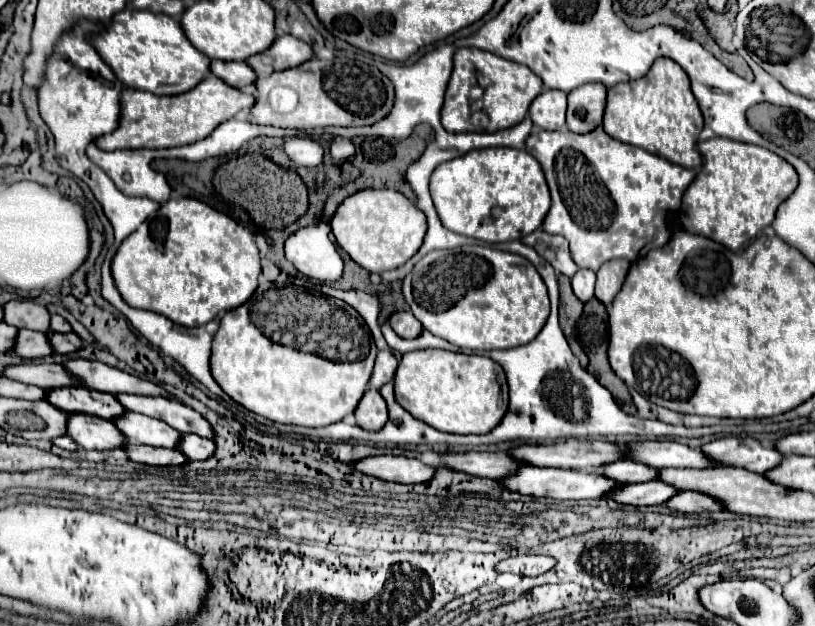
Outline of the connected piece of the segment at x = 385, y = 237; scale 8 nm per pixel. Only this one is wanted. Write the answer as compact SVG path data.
M359 190L347 196L335 210L329 226L337 244L365 270L385 272L403 266L423 244L427 232L425 214L397 190Z

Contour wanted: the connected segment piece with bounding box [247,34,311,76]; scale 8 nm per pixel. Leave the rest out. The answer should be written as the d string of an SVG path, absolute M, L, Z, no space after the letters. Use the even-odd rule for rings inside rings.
M283 34L277 36L275 42L263 54L255 54L255 58L247 60L247 64L255 70L257 76L269 76L271 70L279 72L285 68L293 68L309 58L311 58L309 44L297 40L295 36Z

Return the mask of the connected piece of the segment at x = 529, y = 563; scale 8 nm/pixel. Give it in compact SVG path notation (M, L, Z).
M515 556L501 560L497 572L513 572L523 576L539 576L555 566L555 560L549 556Z

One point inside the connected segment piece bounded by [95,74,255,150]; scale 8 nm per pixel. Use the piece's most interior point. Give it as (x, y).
(148, 121)

